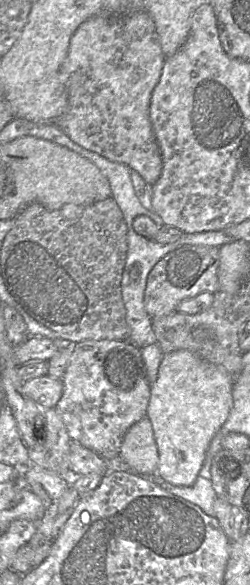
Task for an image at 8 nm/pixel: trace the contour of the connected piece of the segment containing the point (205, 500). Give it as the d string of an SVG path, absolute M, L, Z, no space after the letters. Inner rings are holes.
M159 475L152 477L153 482L157 483L170 493L179 496L191 503L194 503L206 514L215 517L214 501L217 498L212 482L202 476L198 476L195 482L189 486L173 485L165 481Z

